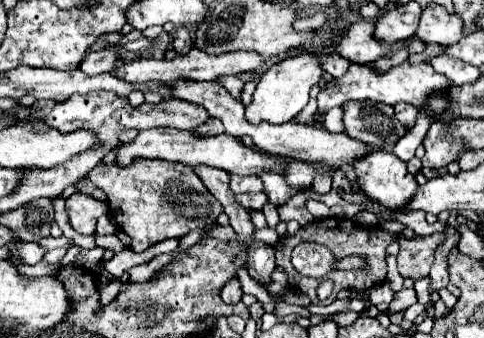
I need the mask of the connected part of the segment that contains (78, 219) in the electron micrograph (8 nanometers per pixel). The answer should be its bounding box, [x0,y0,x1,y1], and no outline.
[67,193,109,235]

